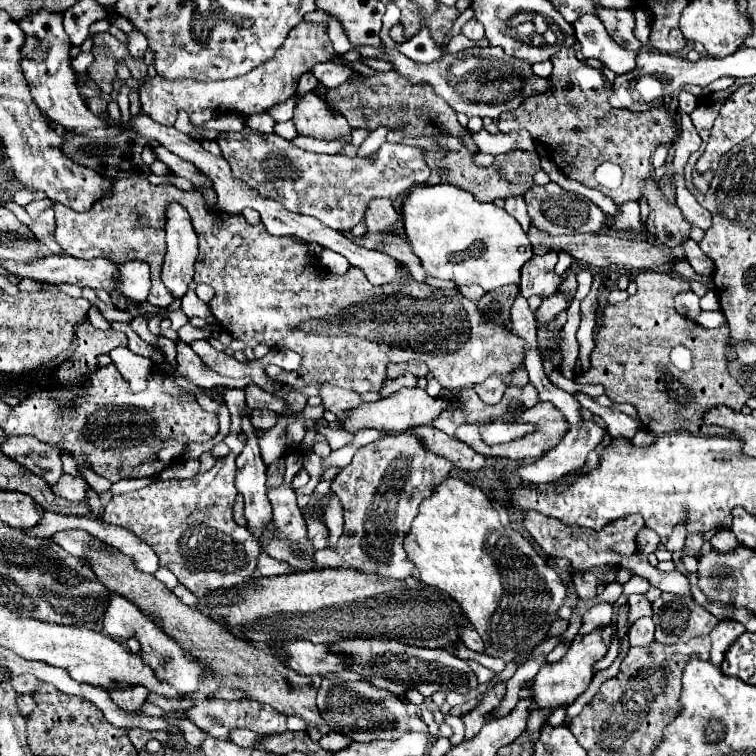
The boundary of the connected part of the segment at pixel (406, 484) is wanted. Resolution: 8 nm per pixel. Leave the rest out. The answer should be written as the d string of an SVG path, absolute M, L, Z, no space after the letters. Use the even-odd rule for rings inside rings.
M392 433L360 447L348 467L332 481L332 489L344 507L344 533L336 547L316 551L320 569L346 567L392 579L414 575L416 567L404 551L404 535L410 531L418 507L434 489L450 477L452 463L420 447L412 433ZM402 535L402 537L400 537Z

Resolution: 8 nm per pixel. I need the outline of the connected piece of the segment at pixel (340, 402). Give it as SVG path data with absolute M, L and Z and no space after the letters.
M320 387L320 397L322 397L322 405L328 411L332 411L340 421L346 419L346 413L350 409L356 409L358 405L362 405L362 399L358 393L338 389L338 387Z

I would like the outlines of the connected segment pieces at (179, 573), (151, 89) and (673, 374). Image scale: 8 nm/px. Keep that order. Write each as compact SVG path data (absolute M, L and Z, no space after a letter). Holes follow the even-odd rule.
M232 389L232 453L218 459L210 471L206 471L204 475L196 475L192 479L172 479L172 481L158 479L144 489L124 493L124 495L114 495L102 513L104 521L112 525L120 525L132 531L144 543L148 543L160 557L160 567L168 567L178 577L178 583L188 587L196 597L204 597L208 591L222 589L222 587L238 587L240 583L248 581L250 575L256 571L256 563L248 563L248 547L256 551L258 549L256 539L248 535L246 527L236 525L232 519L232 505L238 495L234 487L234 475L236 475L234 461L244 447L244 443L240 443L236 437L242 433L240 419L252 415L252 411L246 407L248 405L244 399L244 391Z
M302 21L290 33L280 51L276 55L262 63L260 67L252 69L244 77L228 79L228 81L196 81L196 79L176 79L168 81L160 75L146 79L139 86L139 100L144 114L158 123L172 127L180 110L186 111L190 121L200 127L204 121L224 115L224 113L236 113L236 115L254 115L264 113L272 105L286 101L296 93L296 79L306 73L316 63L334 61L336 53L332 49L332 41L326 35L324 25Z
M656 271L638 273L638 293L624 303L604 307L604 327L594 337L596 347L592 351L592 369L576 375L576 383L602 385L610 401L632 403L642 425L654 433L690 431L694 435L732 435L724 427L712 427L704 423L704 413L712 407L726 405L732 411L740 411L752 397L738 385L738 381L726 369L726 339L730 337L728 325L718 329L704 329L702 325L684 319L674 307L674 297L688 291L690 283ZM676 345L684 345L694 351L694 371L680 371L670 361L670 351Z

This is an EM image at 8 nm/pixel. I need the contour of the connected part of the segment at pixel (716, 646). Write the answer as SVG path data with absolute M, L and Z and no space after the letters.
M720 621L716 625L716 629L710 633L712 639L712 649L710 649L710 663L714 663L716 667L720 667L720 663L724 661L724 653L728 651L728 647L746 631L746 627L738 621Z

